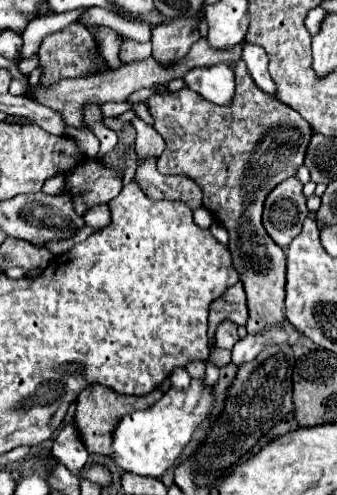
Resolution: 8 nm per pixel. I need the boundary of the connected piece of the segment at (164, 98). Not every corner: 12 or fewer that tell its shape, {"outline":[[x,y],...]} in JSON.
{"outline":[[243,60],[227,106],[189,88],[147,104],[227,228],[247,332],[285,320],[285,254],[263,202],[313,130]]}

